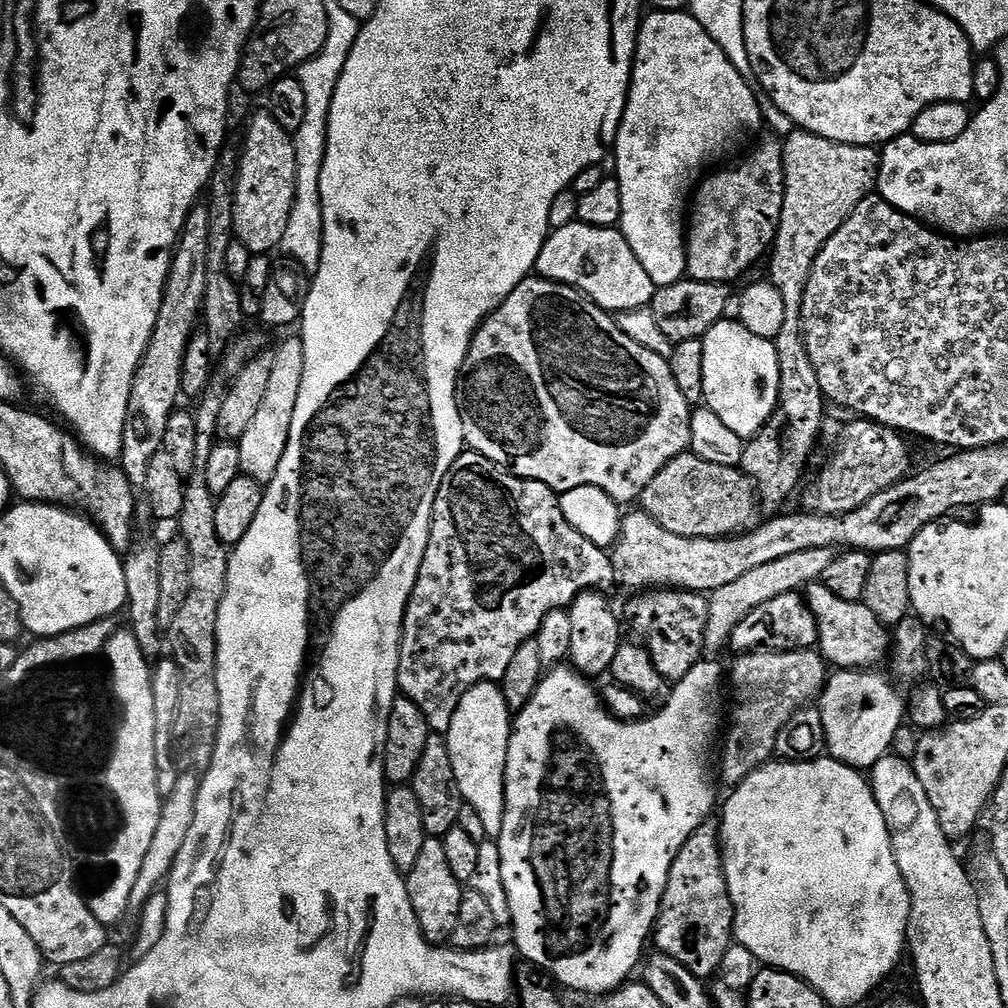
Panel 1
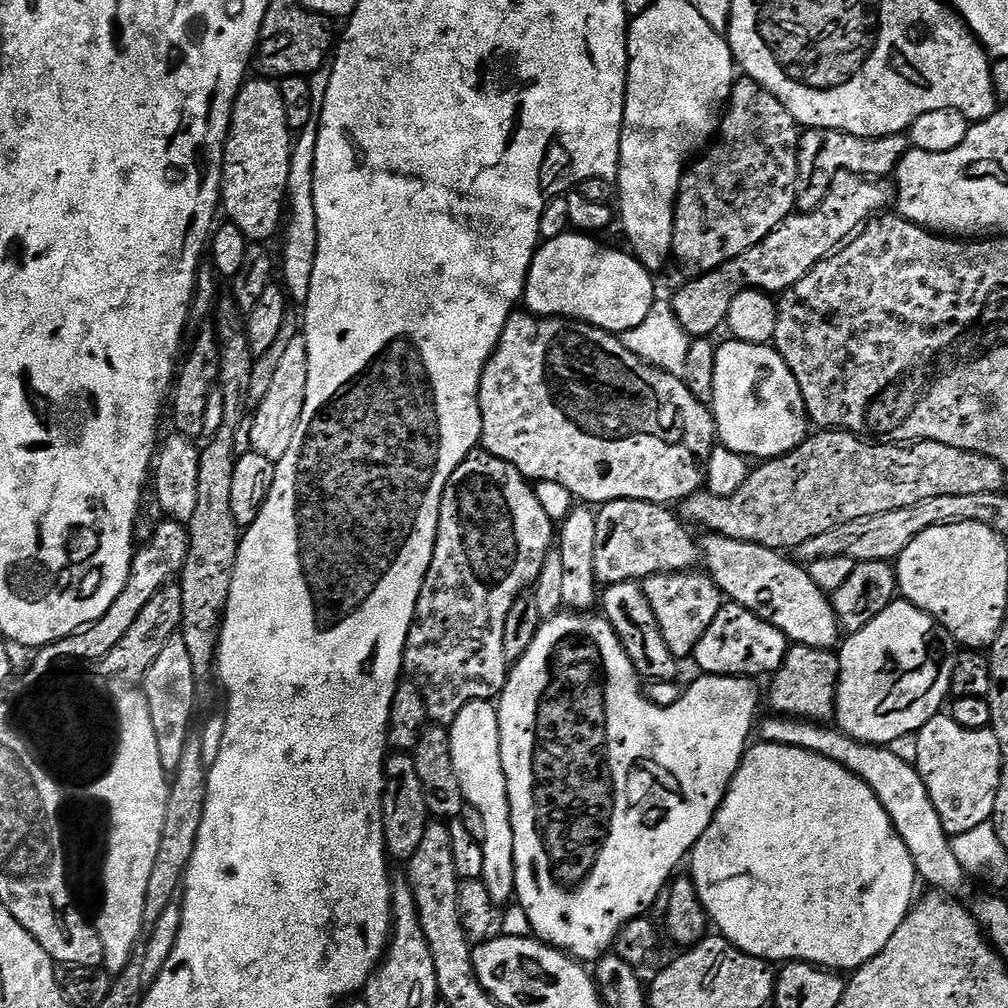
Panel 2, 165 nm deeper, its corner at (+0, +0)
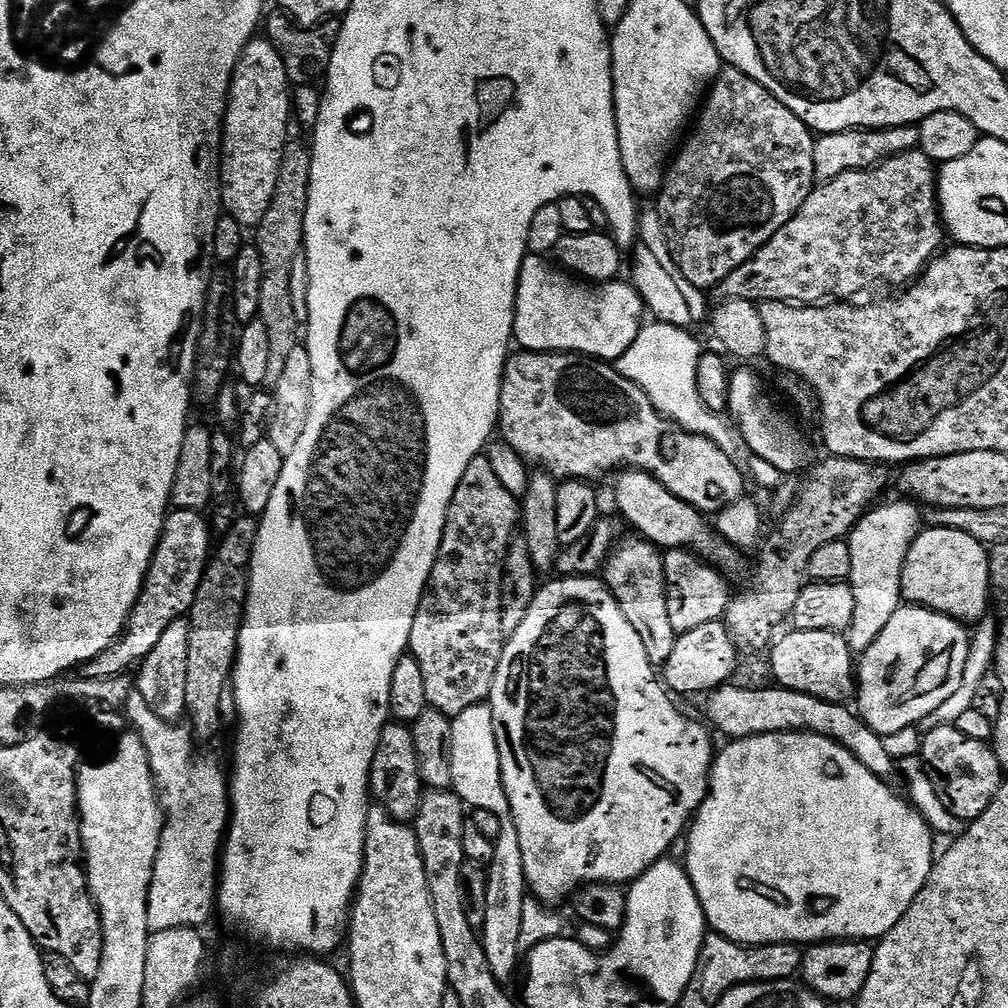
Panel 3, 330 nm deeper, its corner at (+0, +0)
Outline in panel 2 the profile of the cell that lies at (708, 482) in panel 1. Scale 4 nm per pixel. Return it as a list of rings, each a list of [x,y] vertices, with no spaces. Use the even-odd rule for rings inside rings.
[[[843,430],[817,431],[793,452],[765,460],[756,467],[749,471],[746,482],[734,494],[715,496],[710,491],[701,490],[679,501],[681,521],[708,528],[704,530],[731,540],[777,550],[795,550],[809,538],[818,538],[818,534],[826,534],[826,530],[834,530],[834,526],[842,526],[842,522],[854,522],[854,518],[870,518],[870,514],[882,514],[886,510],[902,510],[902,506],[914,506],[925,498],[938,498],[938,494],[990,494],[1004,492],[1006,488],[1006,470],[994,462],[994,458],[929,440],[917,440],[911,446],[869,442]]]

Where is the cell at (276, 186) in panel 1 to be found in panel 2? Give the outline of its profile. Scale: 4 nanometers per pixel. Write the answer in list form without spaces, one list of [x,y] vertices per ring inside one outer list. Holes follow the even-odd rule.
[[[272,78],[245,79],[232,107],[232,121],[228,127],[228,140],[224,143],[224,173],[220,179],[222,212],[250,242],[268,242],[271,236],[281,231],[282,217],[286,212],[290,158],[294,136],[289,131],[285,107],[282,104],[280,85]]]

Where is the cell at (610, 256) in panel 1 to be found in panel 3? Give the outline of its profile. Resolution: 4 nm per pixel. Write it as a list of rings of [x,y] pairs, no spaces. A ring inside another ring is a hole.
[[[531,254],[525,256],[522,262],[522,270],[518,278],[518,290],[516,291],[516,317],[514,318],[514,326],[512,327],[512,335],[515,343],[517,345],[520,343],[519,347],[525,352],[574,352],[581,356],[591,356],[593,360],[602,360],[605,362],[615,362],[622,354],[626,354],[626,350],[630,350],[634,338],[638,338],[640,329],[646,320],[645,304],[639,294],[639,290],[633,287],[631,283],[625,282],[623,284],[623,279],[620,278],[609,280],[607,284],[577,282],[567,271],[561,270],[559,267],[556,267],[557,269],[551,268],[547,264],[548,262],[543,256],[534,256]]]

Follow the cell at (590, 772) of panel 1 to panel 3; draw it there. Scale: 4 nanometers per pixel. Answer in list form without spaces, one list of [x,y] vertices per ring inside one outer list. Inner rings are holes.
[[[595,575],[555,579],[537,591],[530,610],[526,610],[526,618],[522,618],[522,626],[518,626],[518,630],[507,637],[504,653],[494,674],[490,697],[494,738],[498,742],[500,755],[500,773],[508,795],[508,811],[510,819],[516,823],[518,838],[522,842],[522,866],[526,870],[531,895],[548,906],[556,906],[554,904],[568,895],[571,897],[581,886],[627,885],[647,872],[651,864],[665,859],[667,852],[664,851],[679,836],[681,839],[685,835],[690,821],[708,797],[708,781],[714,763],[713,733],[699,719],[688,721],[686,717],[680,716],[679,710],[672,705],[673,697],[658,679],[657,669],[650,658],[646,658],[646,649],[642,646],[642,638],[638,638],[638,630],[626,622],[626,614],[622,614],[603,579]]]

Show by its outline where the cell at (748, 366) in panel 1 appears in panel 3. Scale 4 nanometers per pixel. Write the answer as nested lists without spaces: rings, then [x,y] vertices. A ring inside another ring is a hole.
[[[740,366],[737,368],[740,369],[737,372],[735,369],[731,373],[732,381],[730,382],[728,412],[734,424],[734,419],[736,419],[737,425],[735,424],[735,427],[738,429],[738,436],[743,447],[745,444],[749,448],[748,452],[751,455],[770,462],[771,466],[776,467],[782,474],[800,471],[803,473],[813,463],[812,452],[808,449],[807,438],[800,433],[800,428],[794,421],[783,420],[780,417],[779,410],[772,405],[771,398],[764,393],[759,378],[748,369],[751,367]],[[738,427],[740,427],[740,432]]]

